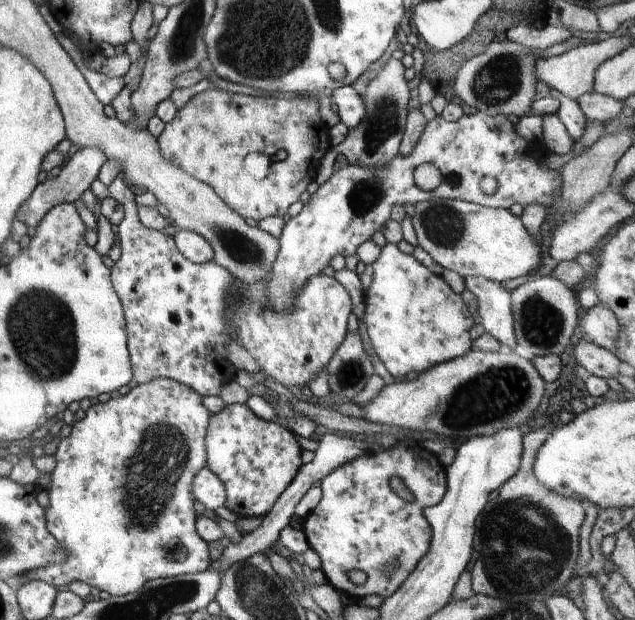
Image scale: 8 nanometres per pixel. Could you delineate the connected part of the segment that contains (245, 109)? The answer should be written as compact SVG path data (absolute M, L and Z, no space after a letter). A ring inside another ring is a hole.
M210 88L192 96L174 120L166 124L162 135L157 138L163 157L174 166L184 170L202 183L207 183L214 193L239 216L260 221L270 216L283 217L292 204L300 199L310 182L316 177L321 159L331 150L330 127L321 120L319 102L314 99L246 96L219 88ZM279 150L286 151L286 160L272 162L270 172L264 178L256 178L244 168L244 158L250 152L270 156Z

